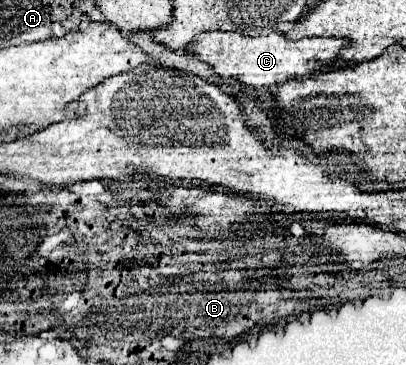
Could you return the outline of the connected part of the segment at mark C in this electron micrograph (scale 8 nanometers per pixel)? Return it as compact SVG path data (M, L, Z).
M209 32L195 38L189 50L203 62L211 64L219 76L235 76L251 88L277 86L285 80L313 76L319 70L329 70L335 64L339 52L349 46L347 38L301 38L289 40L283 32L271 32L269 36L251 38L235 32Z

